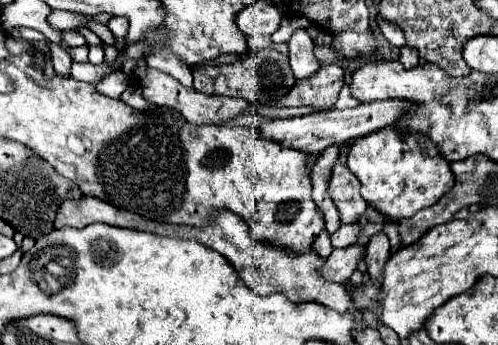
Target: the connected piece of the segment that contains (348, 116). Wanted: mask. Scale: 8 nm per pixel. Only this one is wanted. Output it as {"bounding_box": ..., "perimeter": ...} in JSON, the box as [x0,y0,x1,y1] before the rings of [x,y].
{"bounding_box":[253,102,411,152],"perimeter":[[[371,102],[371,106],[357,106],[349,110],[329,110],[329,112],[313,112],[297,118],[287,118],[287,120],[265,120],[257,126],[253,126],[253,132],[261,138],[273,140],[285,148],[293,148],[299,152],[321,152],[329,146],[341,146],[347,140],[355,140],[361,136],[367,136],[371,132],[377,132],[385,126],[391,126],[397,118],[399,112],[411,110],[409,102]]]}

